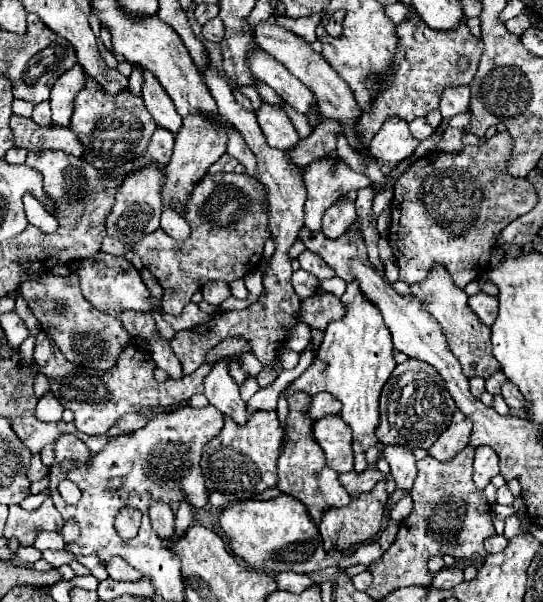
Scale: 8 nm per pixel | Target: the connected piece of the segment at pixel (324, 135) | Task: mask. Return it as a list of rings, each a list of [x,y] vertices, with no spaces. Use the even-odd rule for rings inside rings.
[[[322,120],[322,124],[306,138],[302,138],[294,148],[286,150],[286,156],[300,168],[306,168],[310,162],[326,158],[336,152],[338,136],[344,134],[344,128],[336,120]]]

